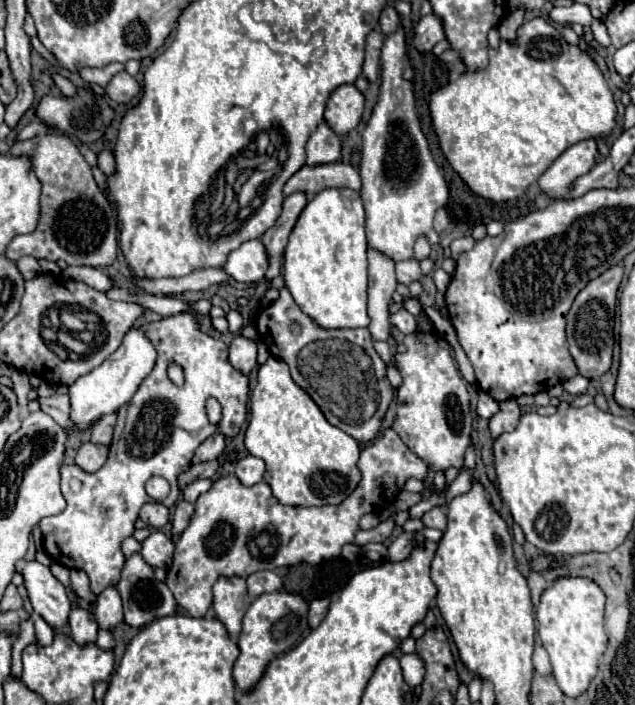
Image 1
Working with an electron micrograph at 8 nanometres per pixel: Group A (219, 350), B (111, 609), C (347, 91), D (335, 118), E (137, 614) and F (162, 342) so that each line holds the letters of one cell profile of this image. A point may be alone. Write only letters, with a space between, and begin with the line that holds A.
A F
B
C D
E

